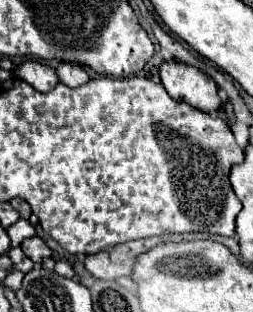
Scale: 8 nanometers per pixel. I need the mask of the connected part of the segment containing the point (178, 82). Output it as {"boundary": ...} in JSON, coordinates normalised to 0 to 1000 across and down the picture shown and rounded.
{"boundary":[[[680,192],[640,199],[625,224],[640,276],[688,321],[719,321],[806,359],[854,359],[870,346],[854,263],[783,218]]]}

